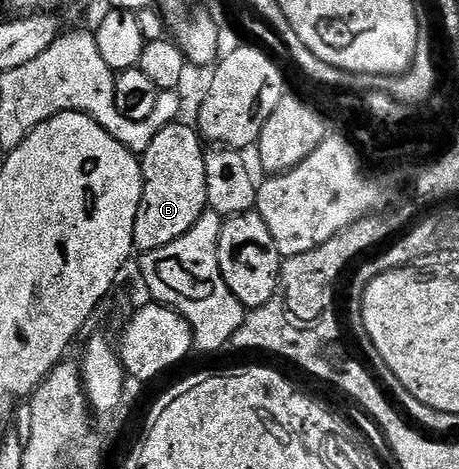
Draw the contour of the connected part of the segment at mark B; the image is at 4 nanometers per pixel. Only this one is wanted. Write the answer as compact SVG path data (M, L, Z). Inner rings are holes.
M182 124L164 127L164 131L152 139L152 147L140 155L142 198L134 224L134 248L139 254L168 247L168 243L192 231L196 219L200 219L200 215L208 208L204 142L193 124Z

